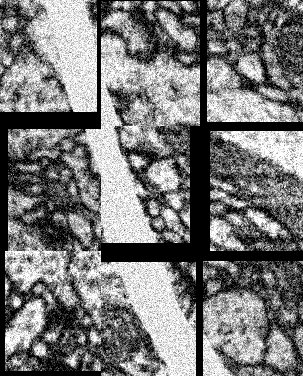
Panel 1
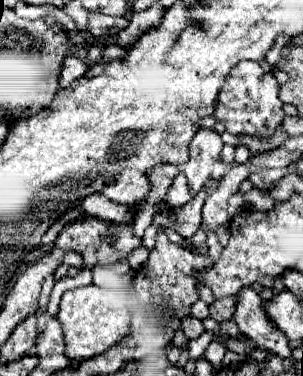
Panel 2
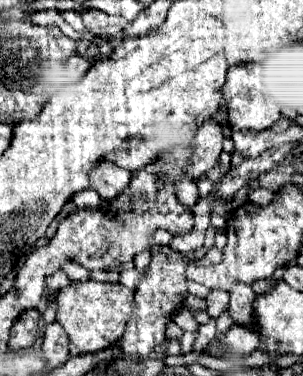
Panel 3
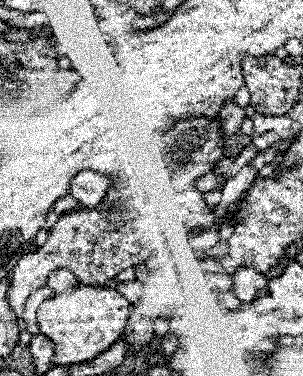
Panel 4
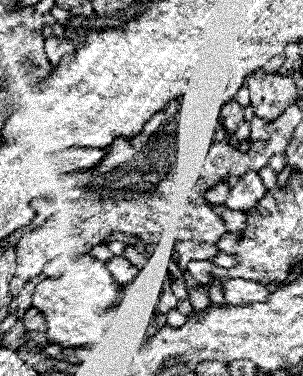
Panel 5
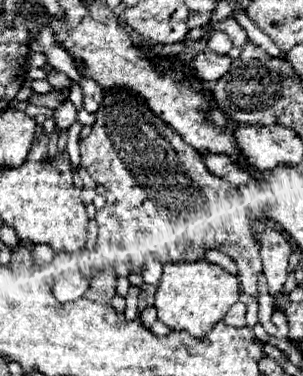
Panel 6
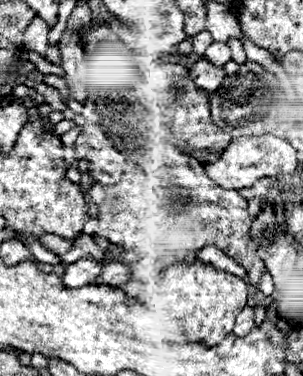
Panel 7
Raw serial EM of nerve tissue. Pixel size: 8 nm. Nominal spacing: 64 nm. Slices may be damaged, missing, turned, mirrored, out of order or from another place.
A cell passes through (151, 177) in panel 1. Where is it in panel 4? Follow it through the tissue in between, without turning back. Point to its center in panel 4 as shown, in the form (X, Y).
(90, 187)

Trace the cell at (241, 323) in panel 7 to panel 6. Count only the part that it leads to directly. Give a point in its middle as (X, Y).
(235, 318)

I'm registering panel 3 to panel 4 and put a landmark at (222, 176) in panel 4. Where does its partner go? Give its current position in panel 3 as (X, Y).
(209, 189)

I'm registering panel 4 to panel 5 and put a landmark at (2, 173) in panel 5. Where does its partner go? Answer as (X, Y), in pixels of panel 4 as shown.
(10, 184)

